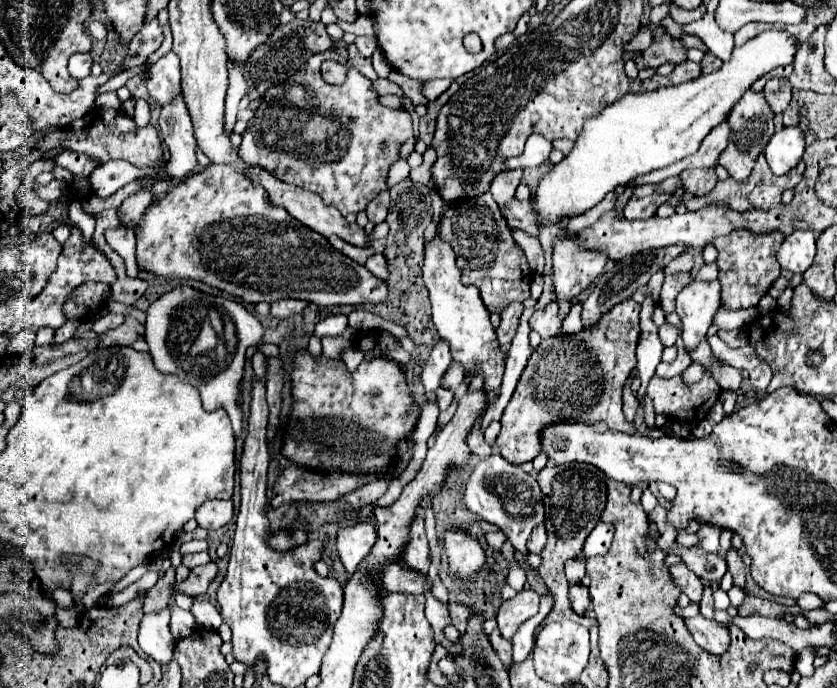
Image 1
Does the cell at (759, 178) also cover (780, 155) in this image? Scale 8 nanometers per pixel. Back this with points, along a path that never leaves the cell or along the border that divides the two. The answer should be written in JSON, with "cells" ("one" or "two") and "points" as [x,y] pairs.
{"cells":"two","points":[[764,152],[768,165],[772,170],[772,173],[774,173],[774,175],[777,176],[786,175],[789,171],[794,169],[802,160]]}

